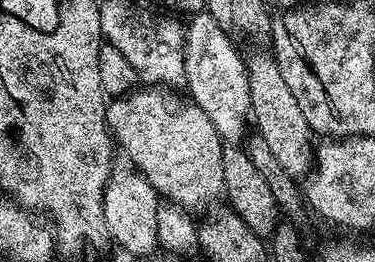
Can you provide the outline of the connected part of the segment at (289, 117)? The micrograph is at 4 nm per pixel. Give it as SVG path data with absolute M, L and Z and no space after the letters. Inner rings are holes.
M268 52L247 55L246 65L252 101L250 118L254 126L256 122L255 133L266 140L266 148L274 152L274 160L278 160L278 164L282 164L288 174L307 175L314 166L314 132L306 124L302 108L298 108L298 100L294 100L290 88L286 88L286 80L282 80L282 72L276 66L275 57Z

